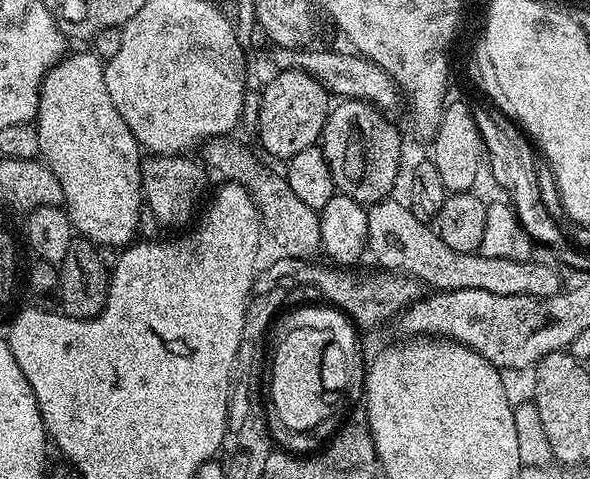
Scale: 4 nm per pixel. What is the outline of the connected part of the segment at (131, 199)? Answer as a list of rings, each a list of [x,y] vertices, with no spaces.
[[[72,54],[60,59],[60,63],[44,77],[40,86],[40,107],[34,119],[40,145],[40,158],[58,176],[62,184],[64,206],[73,227],[89,242],[101,248],[123,248],[137,237],[142,214],[142,147],[126,128],[126,120],[118,116],[110,92],[106,92],[104,63],[97,54]]]

